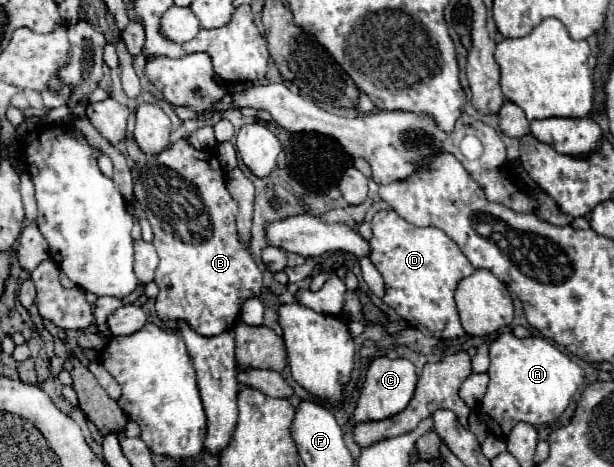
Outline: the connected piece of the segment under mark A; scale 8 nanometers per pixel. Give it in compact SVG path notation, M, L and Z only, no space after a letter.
M501 333L489 345L489 357L489 385L479 415L497 437L509 435L519 421L535 427L555 421L585 381L583 369L543 337L517 339L513 333Z

